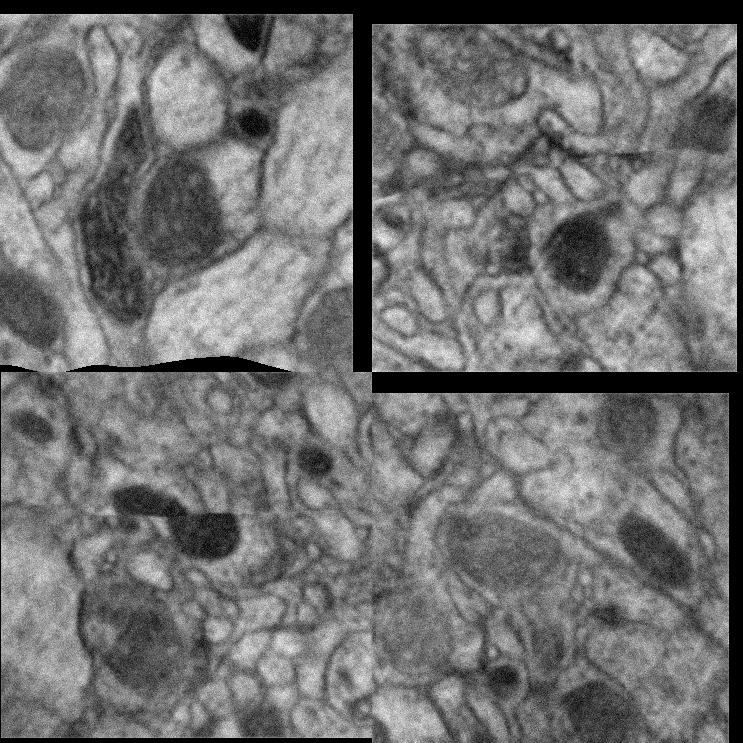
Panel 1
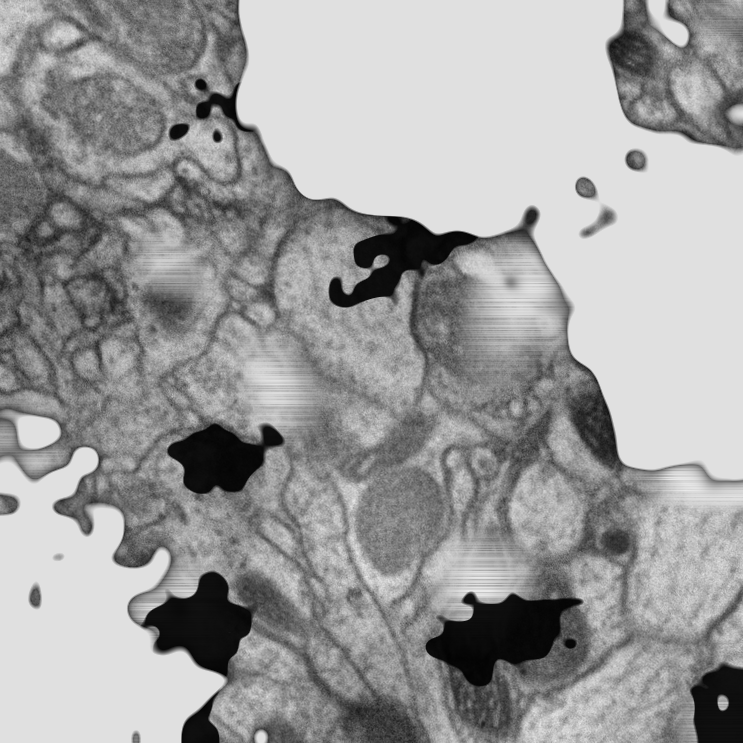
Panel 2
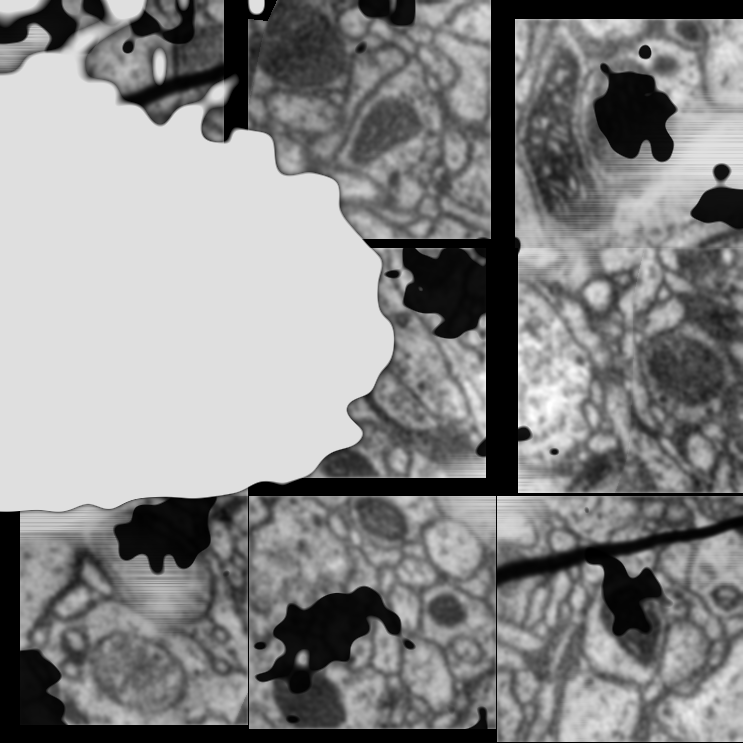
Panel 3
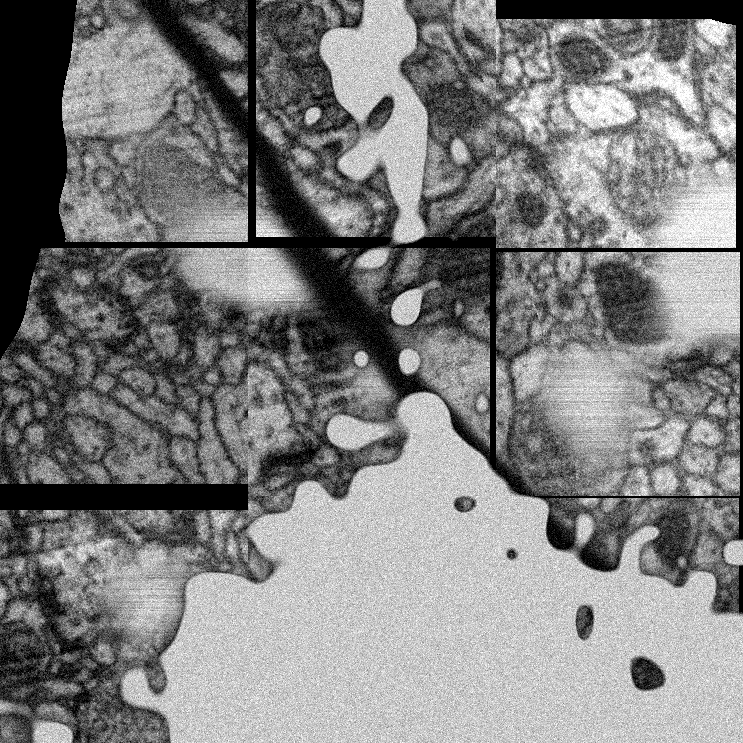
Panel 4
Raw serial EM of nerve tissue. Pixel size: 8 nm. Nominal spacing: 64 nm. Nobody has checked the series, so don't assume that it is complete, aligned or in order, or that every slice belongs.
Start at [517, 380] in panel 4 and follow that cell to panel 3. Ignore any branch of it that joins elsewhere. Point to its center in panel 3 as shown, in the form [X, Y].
[446, 231]

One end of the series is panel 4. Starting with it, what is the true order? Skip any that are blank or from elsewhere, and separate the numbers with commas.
4, 1, 2, 3

